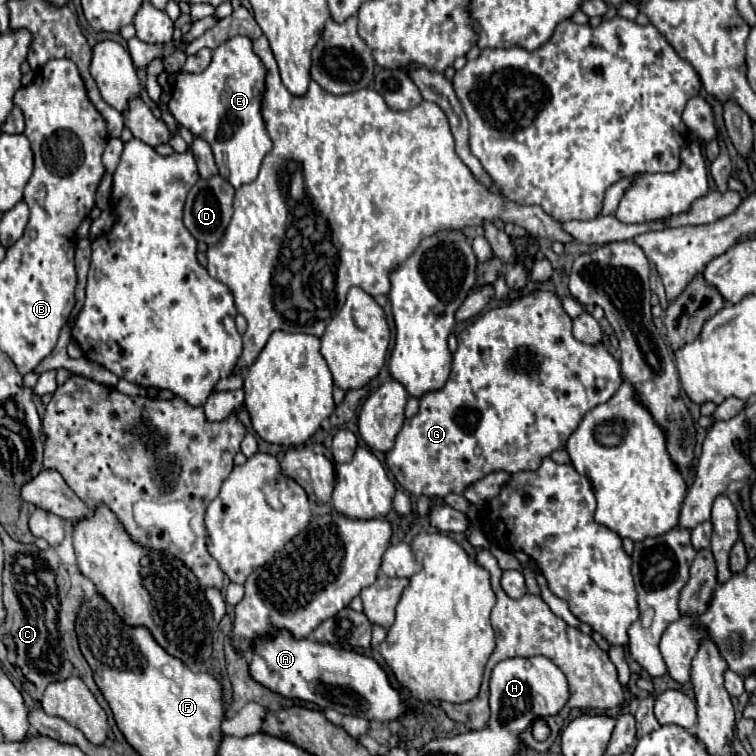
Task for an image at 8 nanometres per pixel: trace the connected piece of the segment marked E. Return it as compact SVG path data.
M232 37L224 41L218 49L214 49L212 63L206 71L190 75L190 73L178 73L176 81L172 85L172 97L168 101L168 109L174 115L178 123L188 127L194 137L202 137L214 151L216 165L220 169L220 175L226 177L226 181L238 189L258 177L258 169L266 153L272 149L272 141L266 133L266 121L262 121L262 97L266 91L266 73L268 69L262 65L260 57L252 49L252 41L248 37Z

